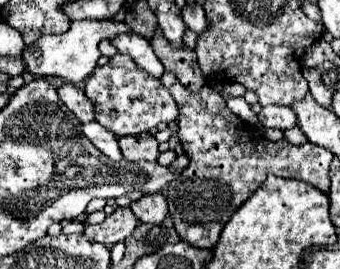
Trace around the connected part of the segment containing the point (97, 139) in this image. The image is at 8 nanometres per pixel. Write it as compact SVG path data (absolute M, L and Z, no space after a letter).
M91 121L91 123L81 125L81 131L83 131L83 135L85 135L103 155L107 155L107 157L113 159L113 161L121 161L121 159L123 159L119 147L117 147L115 135L113 135L111 131L107 131L105 127L101 127L97 121Z

